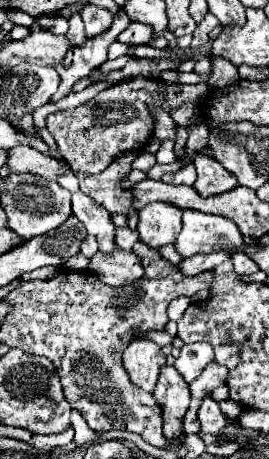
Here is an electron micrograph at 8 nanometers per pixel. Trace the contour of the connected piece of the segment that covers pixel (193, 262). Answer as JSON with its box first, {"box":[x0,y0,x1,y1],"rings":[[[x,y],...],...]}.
{"box":[178,252,230,274],"rings":[[[212,252],[212,254],[196,254],[186,258],[182,264],[178,264],[184,272],[188,274],[198,274],[204,270],[214,270],[218,264],[222,264],[224,260],[228,260],[230,254],[226,252]]]}

